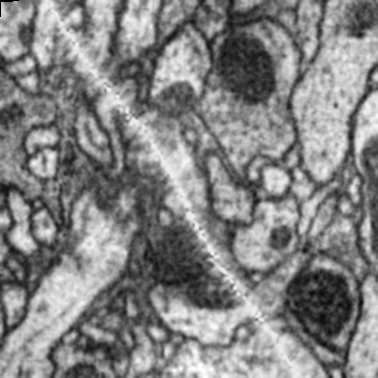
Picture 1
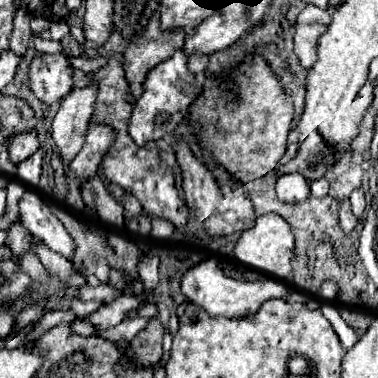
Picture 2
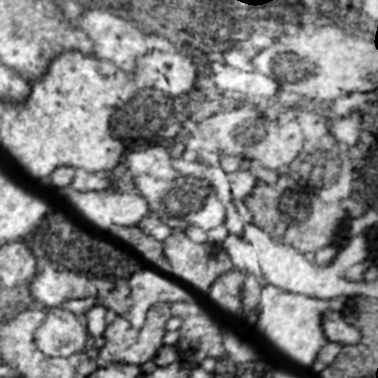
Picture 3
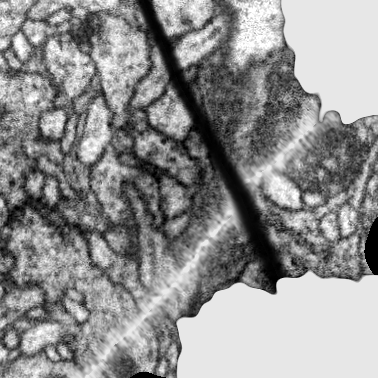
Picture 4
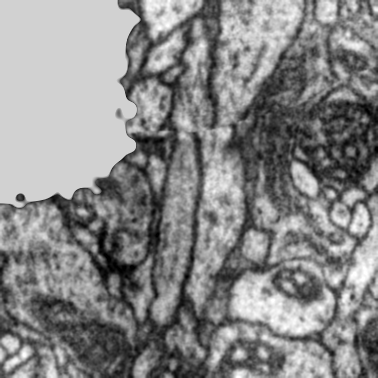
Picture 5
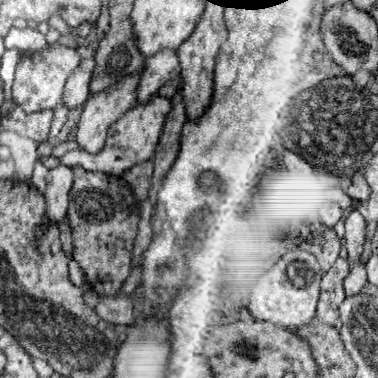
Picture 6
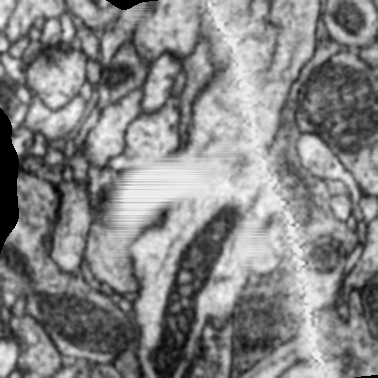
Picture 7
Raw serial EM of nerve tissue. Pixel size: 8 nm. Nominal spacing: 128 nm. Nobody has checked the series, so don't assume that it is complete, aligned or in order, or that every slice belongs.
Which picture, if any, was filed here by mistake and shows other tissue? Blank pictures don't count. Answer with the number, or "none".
3

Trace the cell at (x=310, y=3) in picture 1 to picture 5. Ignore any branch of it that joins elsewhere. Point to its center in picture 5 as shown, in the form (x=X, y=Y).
(x=326, y=12)

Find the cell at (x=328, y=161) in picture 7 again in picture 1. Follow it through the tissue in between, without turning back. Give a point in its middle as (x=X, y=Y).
(x=275, y=180)

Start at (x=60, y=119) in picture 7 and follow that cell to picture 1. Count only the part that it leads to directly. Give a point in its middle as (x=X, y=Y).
(x=39, y=138)

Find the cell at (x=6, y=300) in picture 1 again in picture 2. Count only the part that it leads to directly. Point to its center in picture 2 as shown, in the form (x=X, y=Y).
(x=1, y=324)

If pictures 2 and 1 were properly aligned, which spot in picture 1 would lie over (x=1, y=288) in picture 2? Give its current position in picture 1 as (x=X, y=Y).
(x=10, y=298)

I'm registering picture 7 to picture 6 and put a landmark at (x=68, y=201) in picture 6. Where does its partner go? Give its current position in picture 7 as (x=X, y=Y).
(x=94, y=199)

